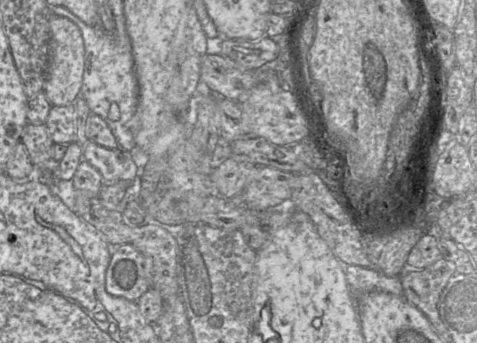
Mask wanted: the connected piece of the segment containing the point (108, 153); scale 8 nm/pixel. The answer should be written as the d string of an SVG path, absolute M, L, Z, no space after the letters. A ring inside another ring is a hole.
M88 140L83 146L83 159L100 173L103 184L132 185L139 175L131 152L119 147L109 149Z

